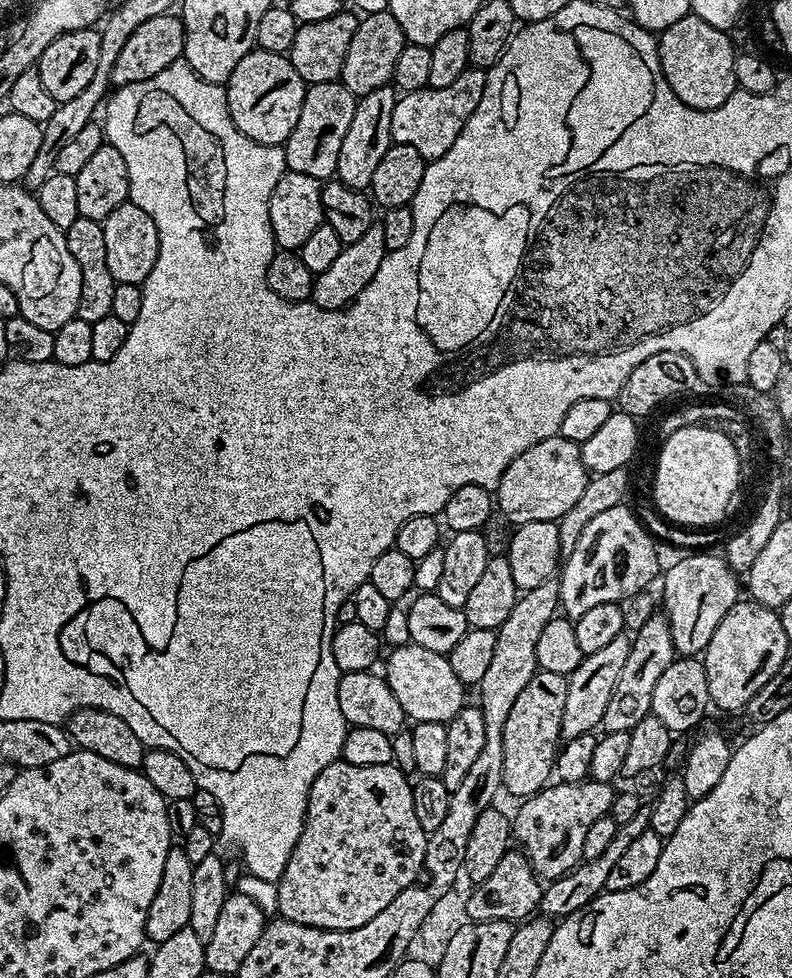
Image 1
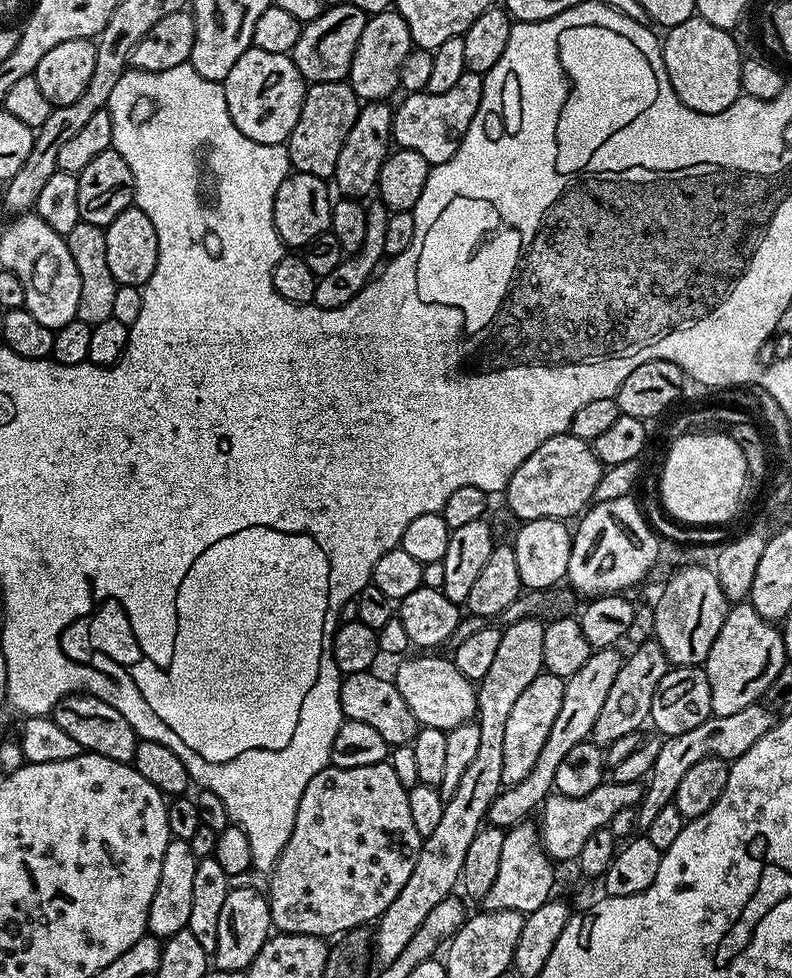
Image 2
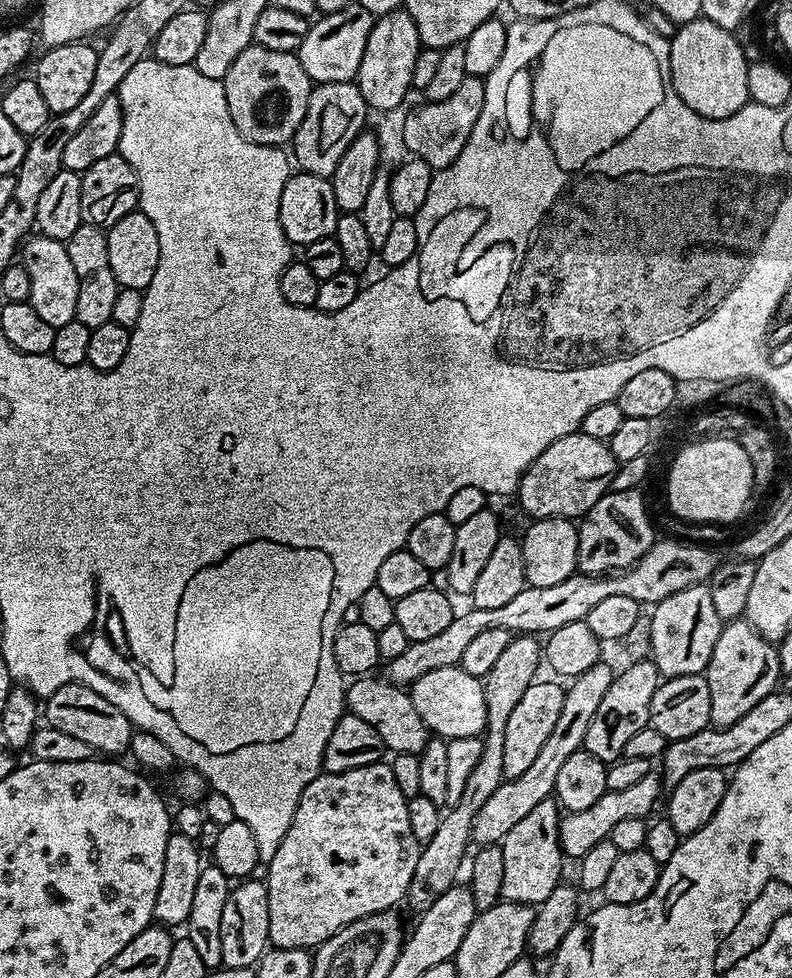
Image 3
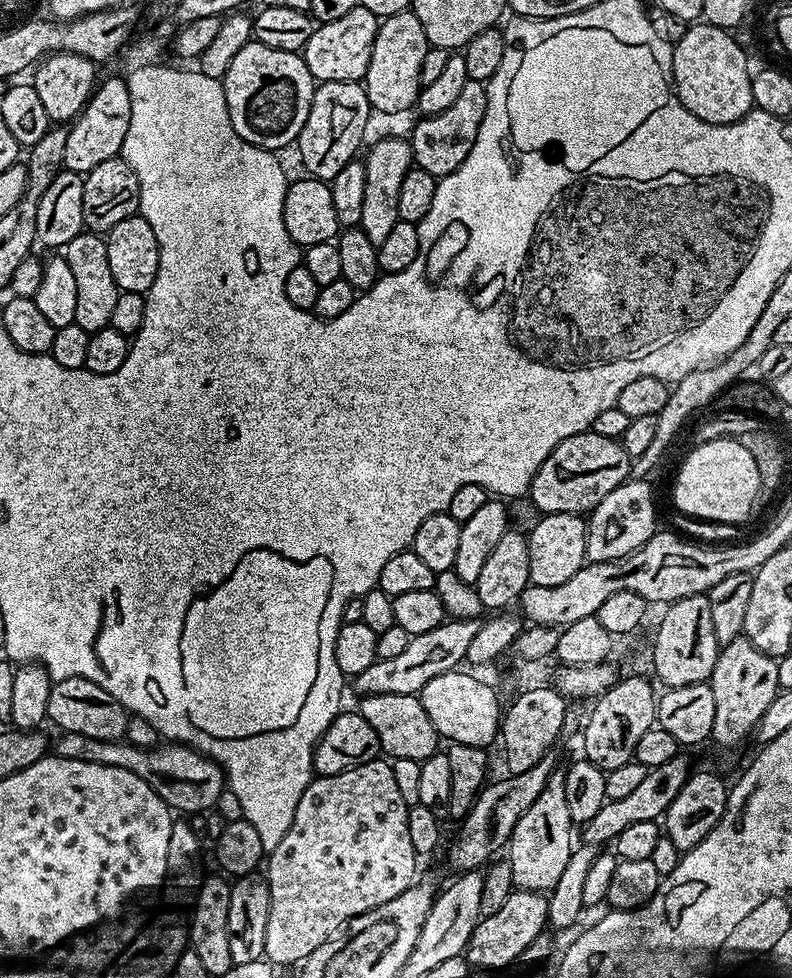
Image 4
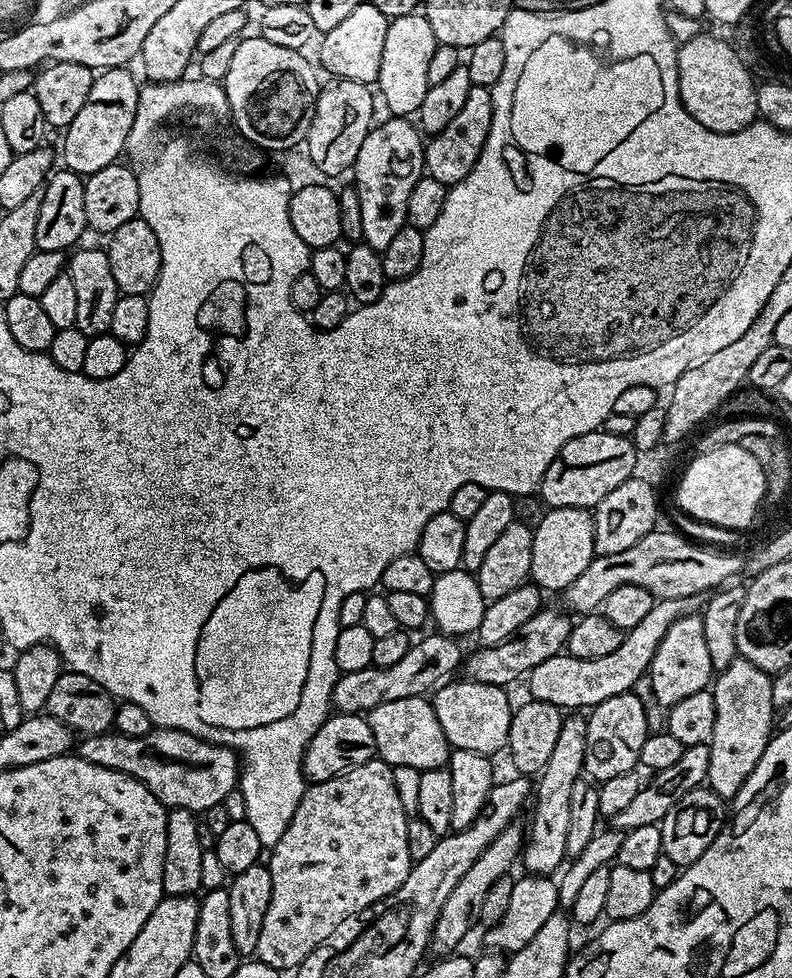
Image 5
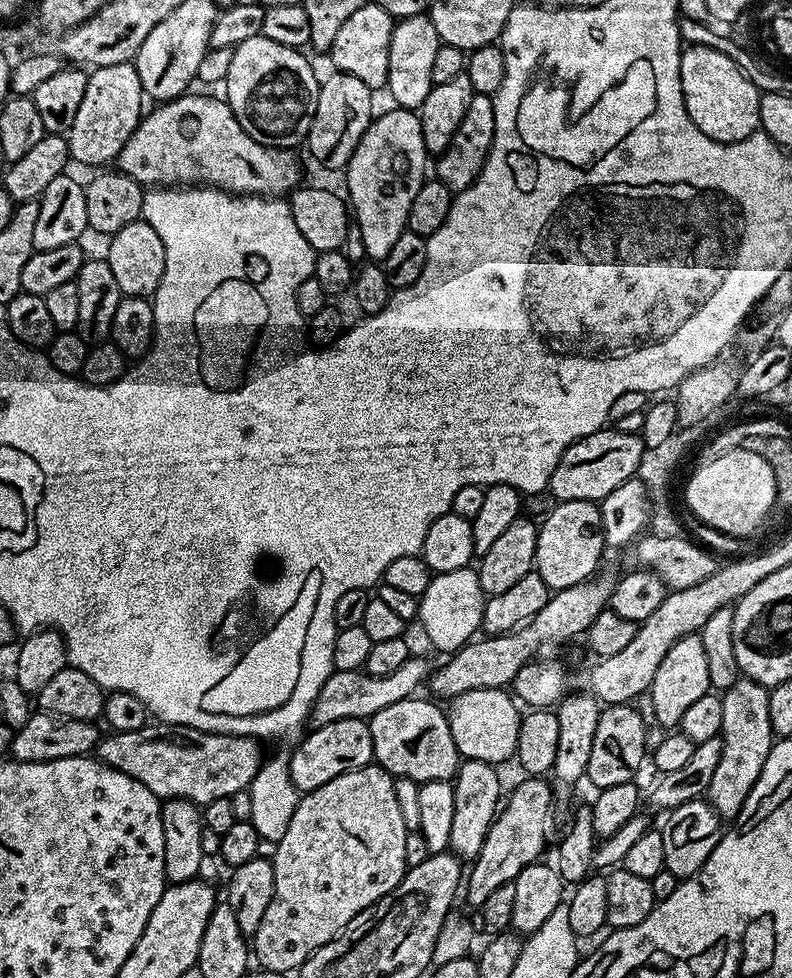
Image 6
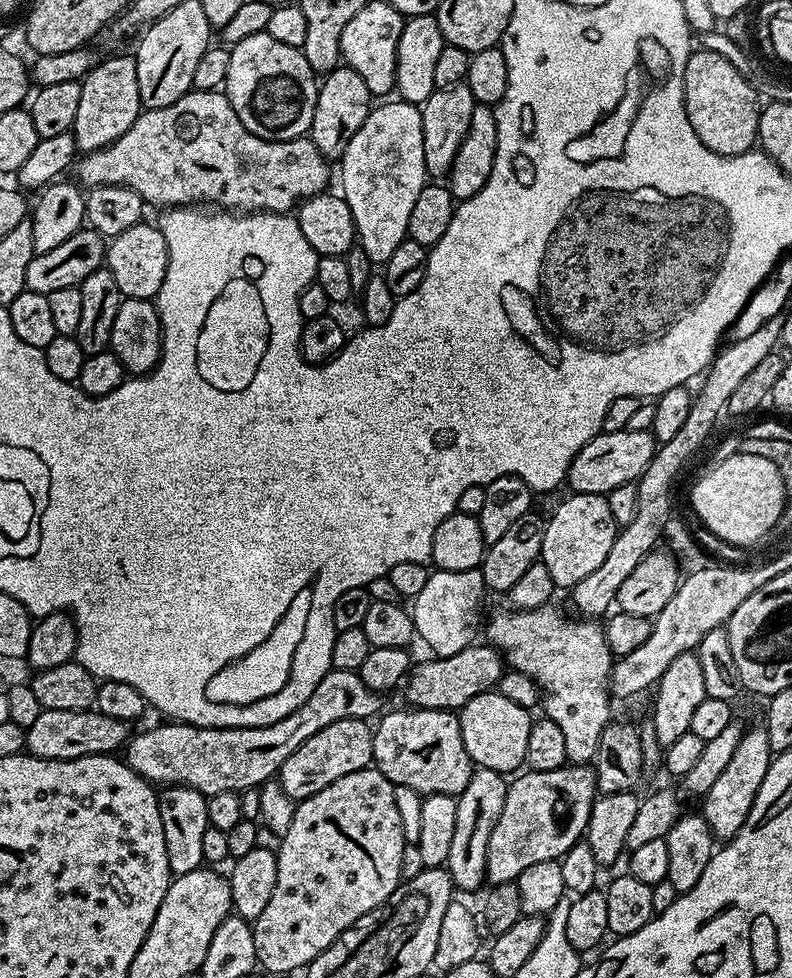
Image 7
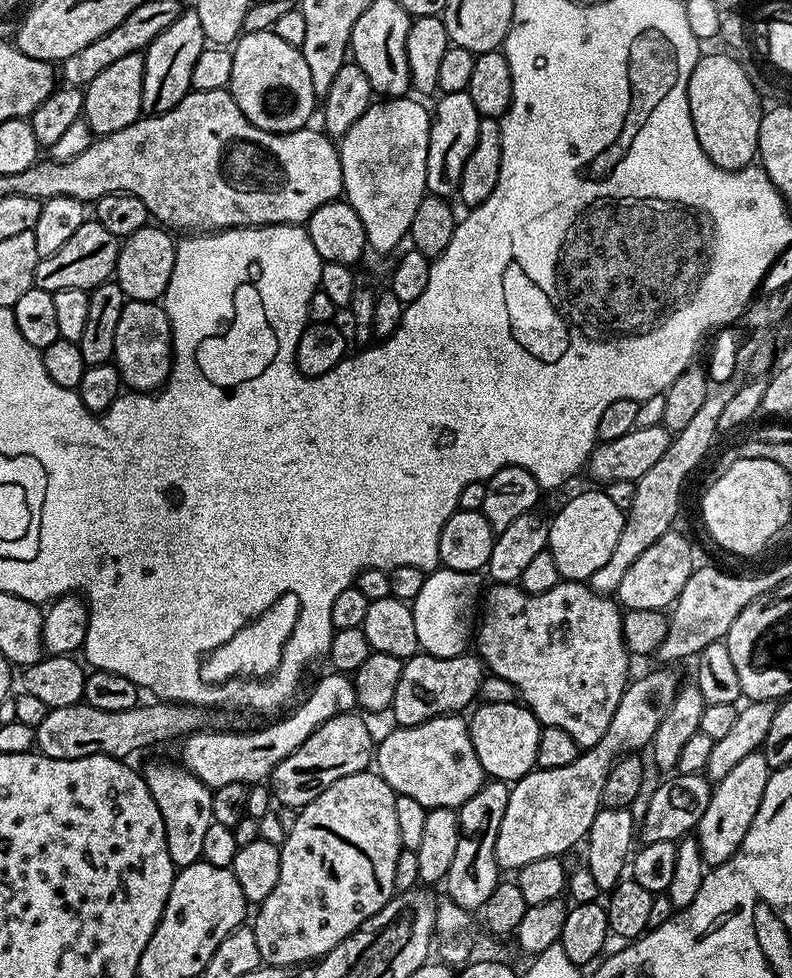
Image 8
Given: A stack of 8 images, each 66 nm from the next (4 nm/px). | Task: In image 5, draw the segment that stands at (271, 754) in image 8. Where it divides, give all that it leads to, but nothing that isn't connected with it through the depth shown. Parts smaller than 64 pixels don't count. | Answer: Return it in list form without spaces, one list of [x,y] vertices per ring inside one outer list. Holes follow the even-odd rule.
[[[435,634],[417,639],[410,650],[395,666],[367,668],[337,675],[332,691],[332,708],[340,714],[367,714],[382,702],[394,702],[398,698],[424,696],[431,693],[441,682],[453,675],[452,671],[462,664],[462,652],[453,637]],[[153,727],[141,736],[121,736],[109,730],[96,736],[84,736],[81,741],[78,749],[81,760],[132,776],[147,786],[169,810],[185,808],[204,814],[208,808],[223,804],[226,796],[238,788],[242,768],[233,749],[211,744],[177,728]]]

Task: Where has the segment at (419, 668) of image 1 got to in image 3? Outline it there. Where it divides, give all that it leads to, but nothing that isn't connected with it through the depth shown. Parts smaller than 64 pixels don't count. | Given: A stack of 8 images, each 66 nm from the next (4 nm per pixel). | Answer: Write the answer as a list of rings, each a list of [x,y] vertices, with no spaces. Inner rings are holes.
[[[442,666],[442,670],[430,670],[410,685],[410,695],[414,702],[414,710],[422,714],[422,722],[427,726],[429,733],[445,741],[480,736],[483,733],[486,726],[484,681],[474,674],[466,674],[464,668]]]

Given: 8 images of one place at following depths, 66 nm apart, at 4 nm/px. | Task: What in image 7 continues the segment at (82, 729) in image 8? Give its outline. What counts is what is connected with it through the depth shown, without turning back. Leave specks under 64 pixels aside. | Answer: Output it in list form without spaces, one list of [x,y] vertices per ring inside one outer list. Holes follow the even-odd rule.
[[[41,710],[34,726],[24,733],[24,747],[27,755],[43,760],[73,760],[83,756],[107,756],[116,754],[130,739],[129,721],[110,718],[106,714],[89,710]]]

